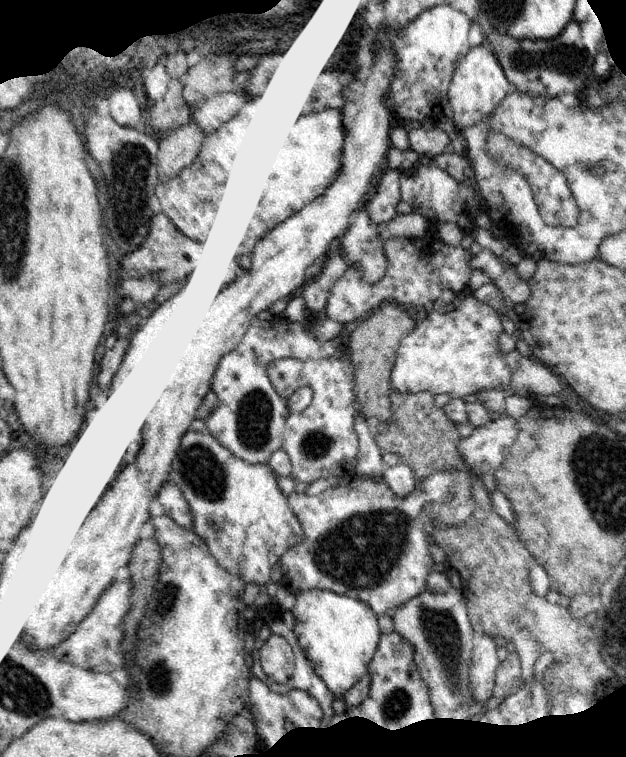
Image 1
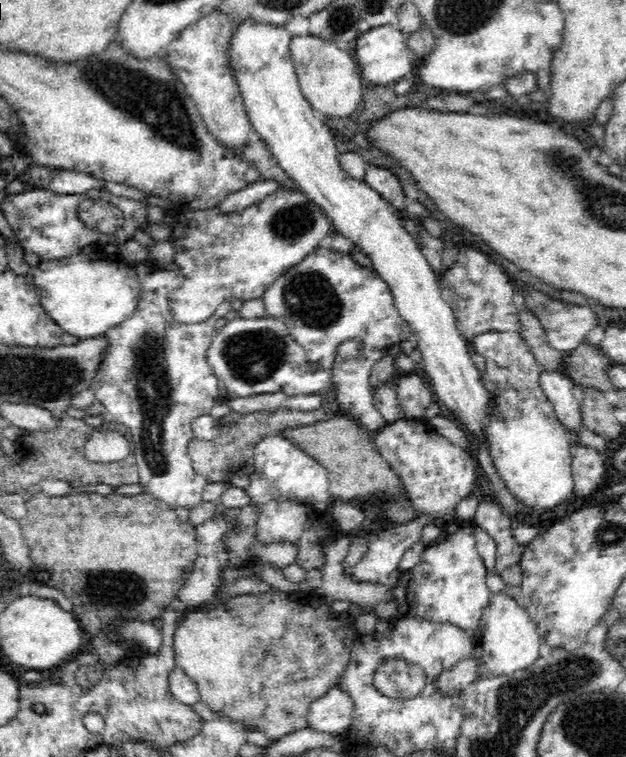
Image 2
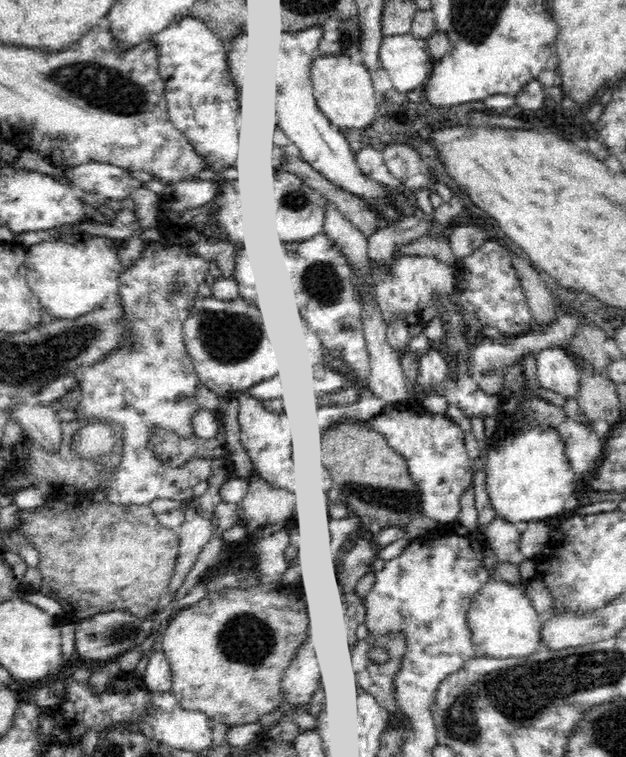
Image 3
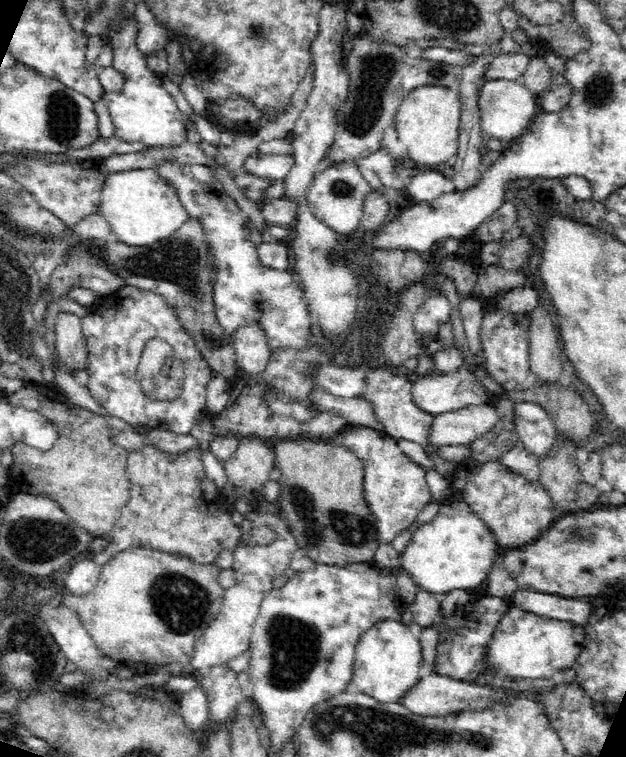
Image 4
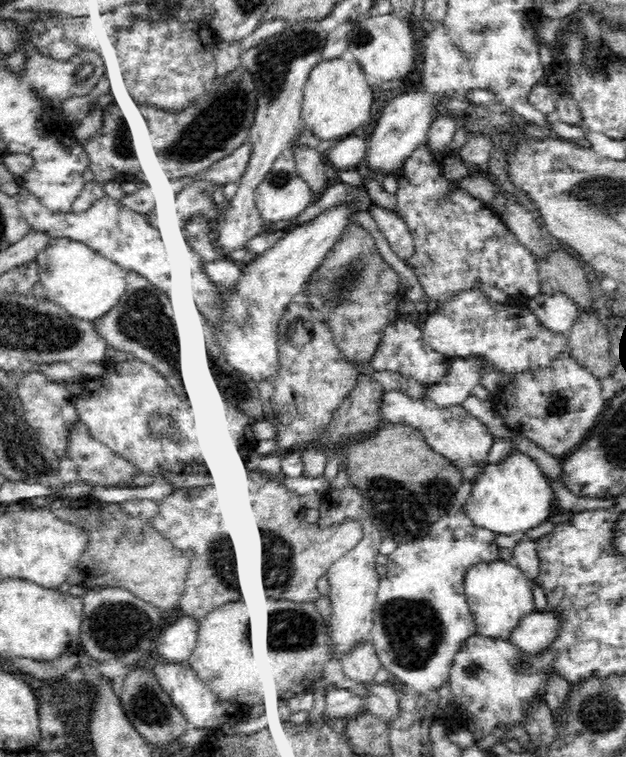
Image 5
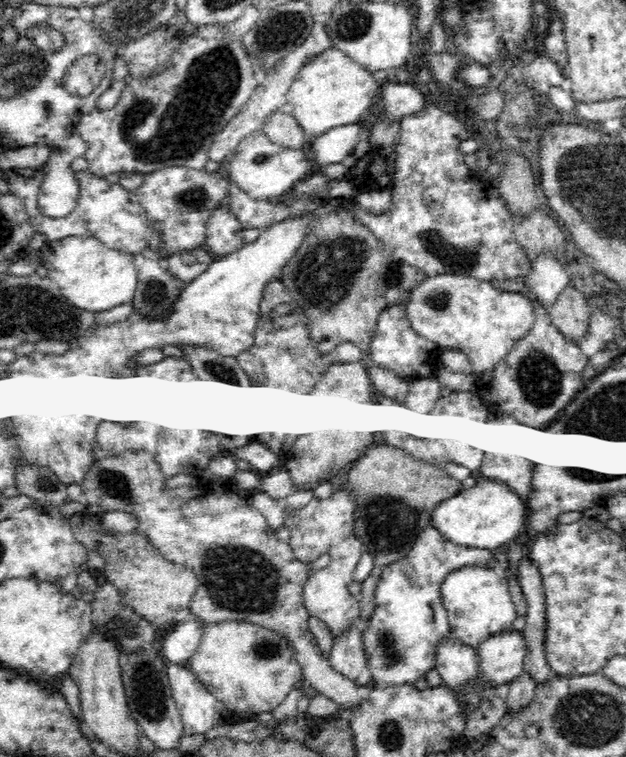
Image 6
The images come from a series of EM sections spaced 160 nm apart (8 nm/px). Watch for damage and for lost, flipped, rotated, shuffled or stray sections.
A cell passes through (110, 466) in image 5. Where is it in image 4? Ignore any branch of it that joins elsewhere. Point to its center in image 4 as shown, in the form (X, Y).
(69, 335)

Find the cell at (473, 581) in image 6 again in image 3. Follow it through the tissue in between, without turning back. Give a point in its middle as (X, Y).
(504, 623)

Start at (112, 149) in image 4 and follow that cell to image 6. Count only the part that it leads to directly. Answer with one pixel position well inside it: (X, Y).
(166, 119)

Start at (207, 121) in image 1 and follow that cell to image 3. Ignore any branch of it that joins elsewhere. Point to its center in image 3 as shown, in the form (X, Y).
(557, 370)

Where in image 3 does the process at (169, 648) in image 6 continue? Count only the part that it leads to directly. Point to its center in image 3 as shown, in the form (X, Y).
(158, 678)

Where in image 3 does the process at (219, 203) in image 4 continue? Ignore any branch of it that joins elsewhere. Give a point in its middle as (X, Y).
(233, 345)

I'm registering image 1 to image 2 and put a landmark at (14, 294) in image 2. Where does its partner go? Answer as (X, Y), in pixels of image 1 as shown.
(372, 701)

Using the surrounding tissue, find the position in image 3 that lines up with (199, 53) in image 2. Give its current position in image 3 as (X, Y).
(173, 57)

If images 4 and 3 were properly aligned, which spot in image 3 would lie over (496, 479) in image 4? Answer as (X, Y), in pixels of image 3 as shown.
(534, 403)

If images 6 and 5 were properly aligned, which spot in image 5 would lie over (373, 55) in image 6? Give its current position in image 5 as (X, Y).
(375, 65)

